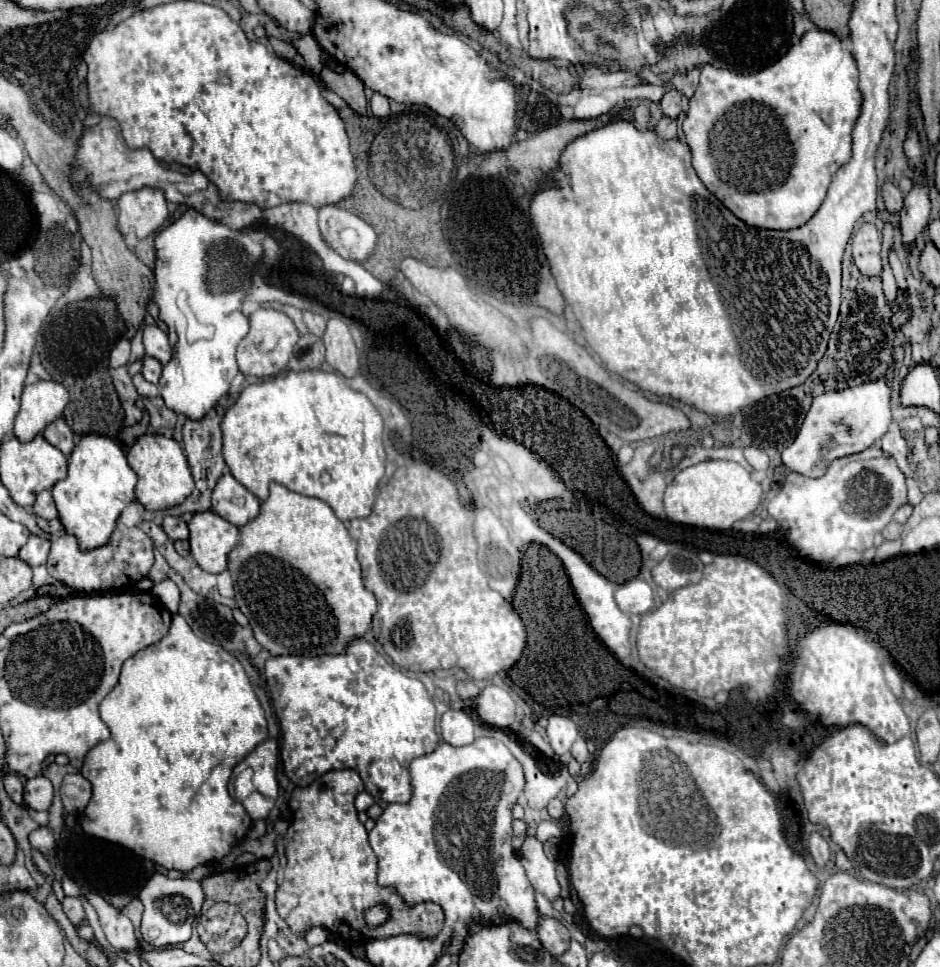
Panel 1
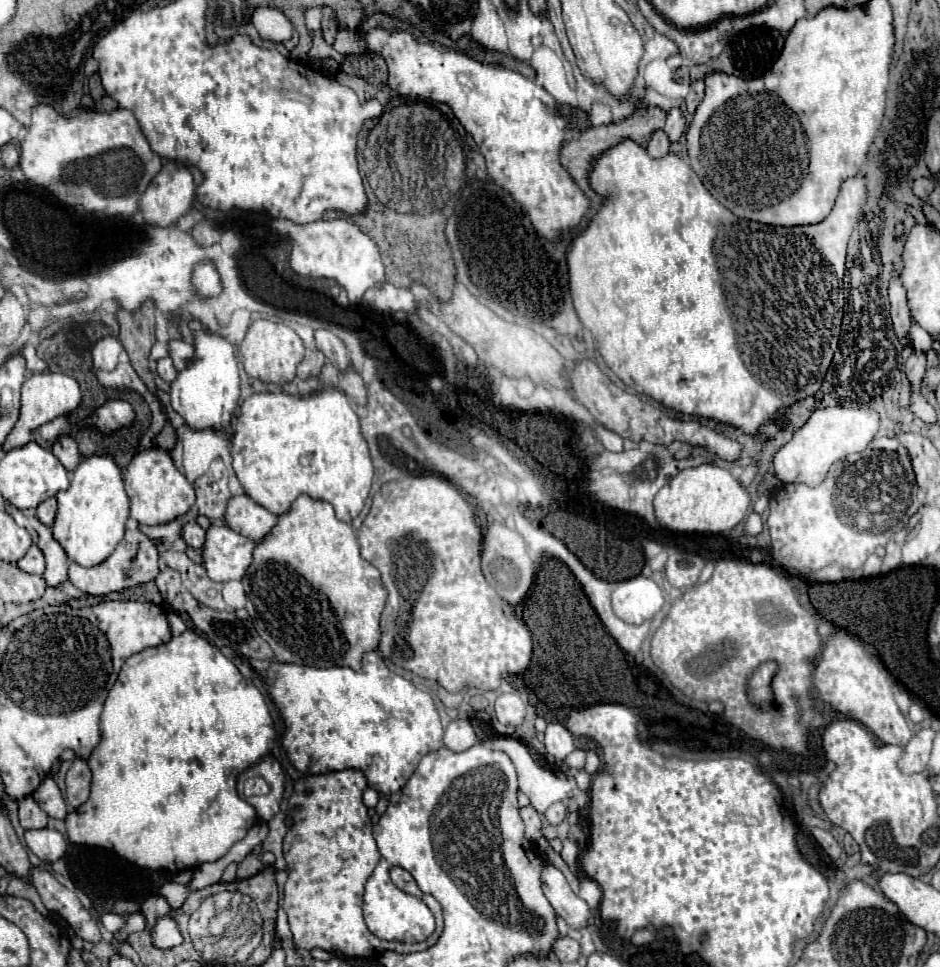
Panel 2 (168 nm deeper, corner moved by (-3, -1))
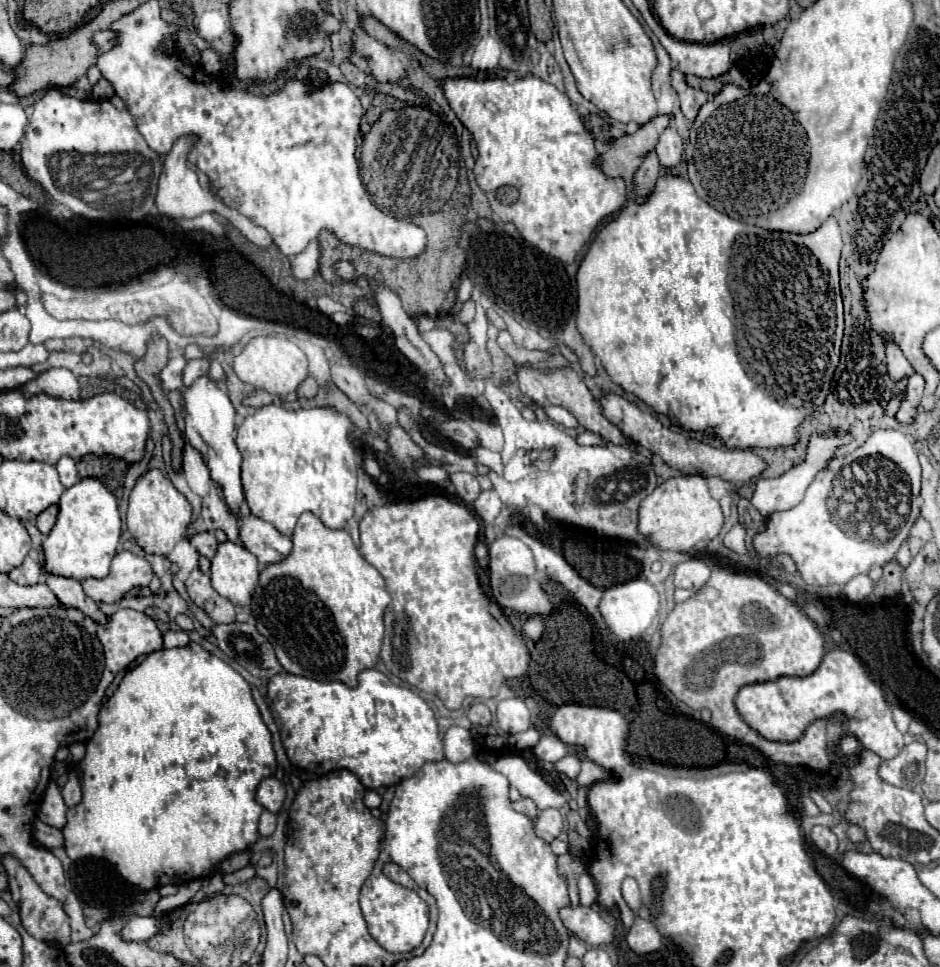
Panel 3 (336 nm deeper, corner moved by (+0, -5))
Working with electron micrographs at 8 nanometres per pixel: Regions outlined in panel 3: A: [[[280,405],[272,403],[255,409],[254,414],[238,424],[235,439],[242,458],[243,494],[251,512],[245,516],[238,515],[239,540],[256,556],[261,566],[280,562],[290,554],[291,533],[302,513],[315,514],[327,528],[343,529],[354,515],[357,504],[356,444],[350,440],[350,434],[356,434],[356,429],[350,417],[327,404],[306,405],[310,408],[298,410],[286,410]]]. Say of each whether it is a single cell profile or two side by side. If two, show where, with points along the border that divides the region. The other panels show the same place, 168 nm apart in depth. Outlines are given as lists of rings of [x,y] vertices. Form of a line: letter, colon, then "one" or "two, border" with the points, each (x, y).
A: two, border (251, 514), (269, 521), (279, 531), (290, 537)

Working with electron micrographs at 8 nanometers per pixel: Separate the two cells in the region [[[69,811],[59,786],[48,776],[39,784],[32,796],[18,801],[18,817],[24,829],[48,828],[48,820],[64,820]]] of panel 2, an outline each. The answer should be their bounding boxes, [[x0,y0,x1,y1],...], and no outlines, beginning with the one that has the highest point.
[[32,777,68,820],[18,796,50,829]]

